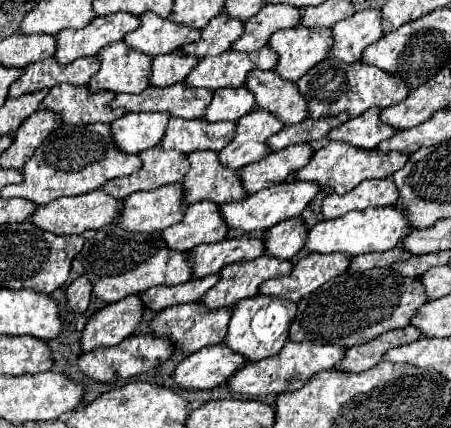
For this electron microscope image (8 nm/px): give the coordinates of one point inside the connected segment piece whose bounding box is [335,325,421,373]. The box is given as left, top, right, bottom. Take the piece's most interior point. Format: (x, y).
(360, 358)

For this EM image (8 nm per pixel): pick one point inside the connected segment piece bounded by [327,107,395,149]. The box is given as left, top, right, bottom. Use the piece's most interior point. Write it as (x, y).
(366, 131)

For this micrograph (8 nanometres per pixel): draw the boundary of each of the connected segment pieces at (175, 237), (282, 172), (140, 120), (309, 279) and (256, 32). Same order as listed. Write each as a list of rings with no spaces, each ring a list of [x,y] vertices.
[[[199,201],[185,209],[181,223],[175,223],[161,231],[169,249],[189,251],[203,243],[215,243],[225,239],[229,227],[219,215],[219,207],[211,201]]]
[[[291,145],[281,151],[273,151],[267,157],[263,157],[257,163],[251,163],[247,167],[239,169],[239,179],[247,191],[247,195],[253,195],[261,191],[263,187],[271,187],[275,183],[285,181],[291,173],[305,167],[311,157],[309,145]]]
[[[125,113],[111,123],[111,137],[123,153],[141,153],[159,143],[167,121],[167,113]]]
[[[309,253],[293,265],[291,275],[269,279],[259,287],[261,295],[283,297],[297,303],[301,297],[319,289],[329,279],[345,273],[349,267],[349,255],[343,253]]]
[[[263,5],[263,11],[259,11],[255,17],[245,21],[245,31],[235,45],[231,45],[231,51],[257,51],[267,45],[267,39],[279,31],[289,29],[299,23],[299,9],[291,5]]]

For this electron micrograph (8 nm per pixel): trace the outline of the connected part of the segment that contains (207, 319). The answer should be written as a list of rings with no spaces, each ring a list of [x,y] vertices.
[[[185,303],[185,305],[175,305],[159,311],[151,323],[151,335],[153,337],[167,337],[171,339],[175,349],[181,349],[185,355],[191,355],[203,347],[217,345],[223,341],[227,333],[227,323],[231,317],[231,309],[205,309],[201,303]]]

